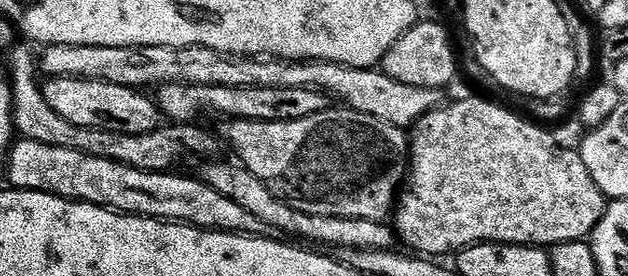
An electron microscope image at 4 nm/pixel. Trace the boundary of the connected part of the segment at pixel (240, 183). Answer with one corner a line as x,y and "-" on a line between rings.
219,162
208,163
211,165
201,172
202,180
213,186
217,194
225,194
230,200
237,202
237,206
249,210
249,214
261,218
261,222
269,222
278,233
288,232
291,236
300,236
301,239
312,240
315,244
328,244
331,248
339,248
338,250
391,250
396,247
397,233
394,227
386,223
365,218
321,218
321,214
305,214
301,210
293,210
293,206
281,202
281,198
272,194
247,168
234,163
215,163

